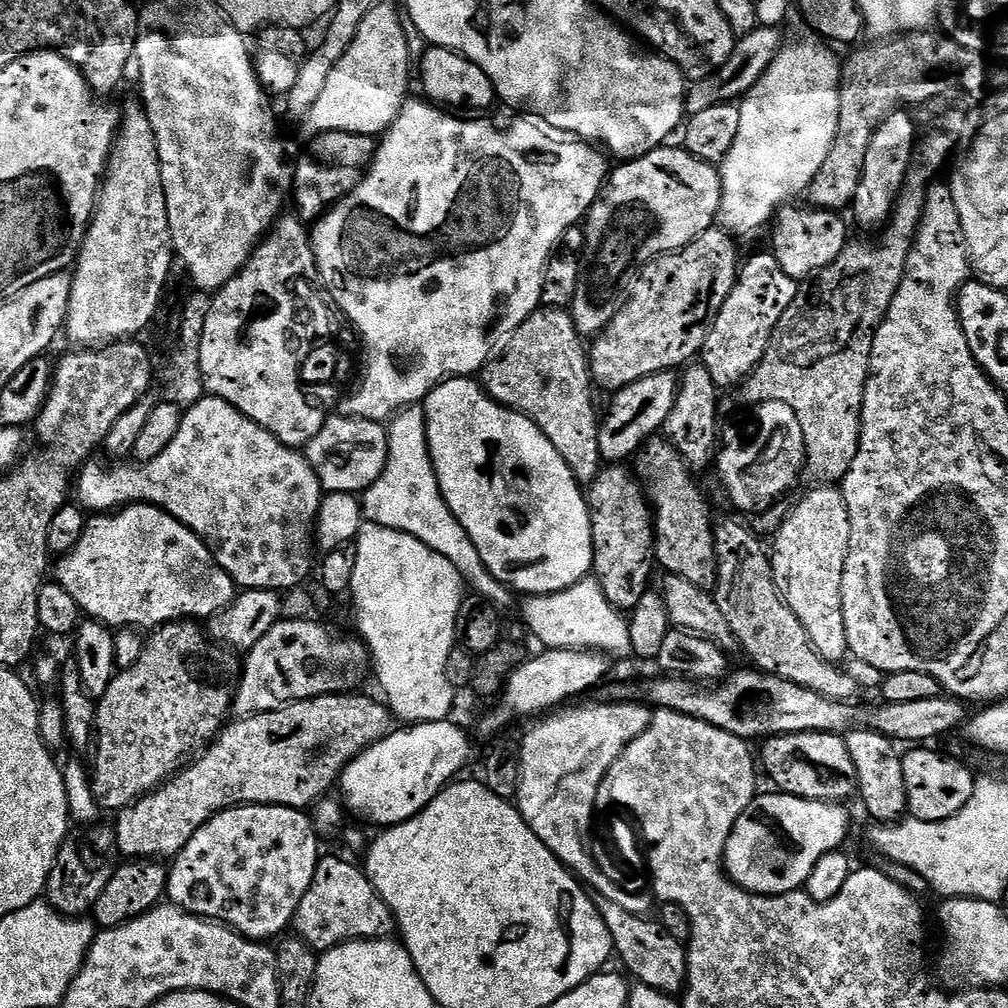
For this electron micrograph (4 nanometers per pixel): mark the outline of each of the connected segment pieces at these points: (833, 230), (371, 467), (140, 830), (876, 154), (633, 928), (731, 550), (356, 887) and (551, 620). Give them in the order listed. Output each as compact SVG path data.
M788 202L777 211L772 228L772 245L770 251L776 260L797 282L807 281L830 266L842 254L842 250L850 242L848 224L839 211L831 208L799 208L796 202Z
M339 414L329 415L324 421L322 430L306 446L308 461L312 463L312 468L318 474L320 485L323 486L325 493L330 492L351 492L362 494L382 474L386 466L388 457L388 429L381 421L363 420L357 416L342 416Z
M364 694L316 696L312 700L296 700L273 712L233 719L220 729L219 736L195 757L194 762L177 772L169 783L149 792L129 808L119 809L117 816L120 817L114 823L119 855L124 858L174 858L211 816L241 804L280 804L283 808L301 810L315 805L320 797L333 791L332 787L337 787L344 768L359 752L384 740L393 731L394 716L387 703L360 695Z
M897 110L891 112L882 122L882 126L878 126L878 130L870 142L870 150L866 150L866 166L862 166L862 182L858 182L858 194L854 201L856 220L864 228L877 227L876 229L879 229L887 224L896 207L896 198L900 195L900 191L904 189L904 179L908 176L908 167L912 165L914 149L918 144L916 124L912 121L912 116L908 112L911 111Z
M600 898L596 900L596 908L610 930L615 955L628 967L629 977L636 976L632 978L659 992L683 993L684 985L688 983L688 950L684 942L674 938L659 919L648 920L652 918L626 910L618 906L618 902Z
M724 520L715 525L716 530L716 586L714 595L718 602L718 610L726 618L726 624L730 626L733 637L738 644L742 644L746 651L753 656L755 667L761 672L769 672L772 676L781 676L784 680L794 682L798 686L806 686L831 700L852 702L861 695L861 686L848 676L843 667L835 668L824 661L825 653L815 648L808 631L802 626L798 614L790 610L790 606L781 596L778 586L774 582L774 570L772 569L772 557L769 549L764 549L764 544L744 524L736 520Z
M321 855L314 870L310 890L302 894L298 910L291 922L295 935L323 954L350 940L388 938L394 932L394 917L363 867L351 864L340 856Z
M587 576L564 591L528 596L520 604L521 619L529 633L549 648L587 648L607 655L624 656L632 652L629 619L606 597L594 576Z

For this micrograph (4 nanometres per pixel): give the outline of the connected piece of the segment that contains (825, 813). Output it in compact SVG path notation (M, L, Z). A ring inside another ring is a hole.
M771 791L765 796L764 793L758 794L750 806L742 810L724 847L724 871L736 885L745 888L753 896L781 896L803 889L814 866L818 866L818 858L839 849L843 845L840 843L848 836L848 812L843 803L807 800L801 796L792 796L789 792Z

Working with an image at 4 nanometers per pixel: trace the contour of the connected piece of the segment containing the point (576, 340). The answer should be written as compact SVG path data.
M541 306L508 335L482 369L483 387L489 396L508 408L529 416L571 466L576 481L587 486L598 478L601 413L592 401L594 381L590 352L580 335L571 311Z

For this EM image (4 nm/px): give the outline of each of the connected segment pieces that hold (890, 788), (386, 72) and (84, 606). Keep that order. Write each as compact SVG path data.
M853 728L844 736L846 746L850 750L850 759L854 762L858 800L876 819L876 822L896 822L908 811L906 798L906 778L902 778L902 762L904 757L897 741L876 732L872 728Z
M382 2L366 14L362 26L358 26L358 34L354 34L354 42L350 42L350 50L338 58L338 66L330 70L330 79L322 90L318 102L310 108L310 114L299 121L300 136L304 142L311 142L318 139L327 132L349 132L350 134L362 134L373 138L379 137L388 131L404 109L409 99L408 79L413 79L414 67L411 64L410 50L407 48L407 36L404 33L402 12L399 7L388 2Z
M128 504L107 514L93 515L82 538L78 538L78 546L72 552L63 553L59 560L60 565L54 568L55 579L78 602L81 613L113 630L155 630L174 620L207 618L222 611L238 595L232 575L218 563L200 535L191 532L159 504Z

